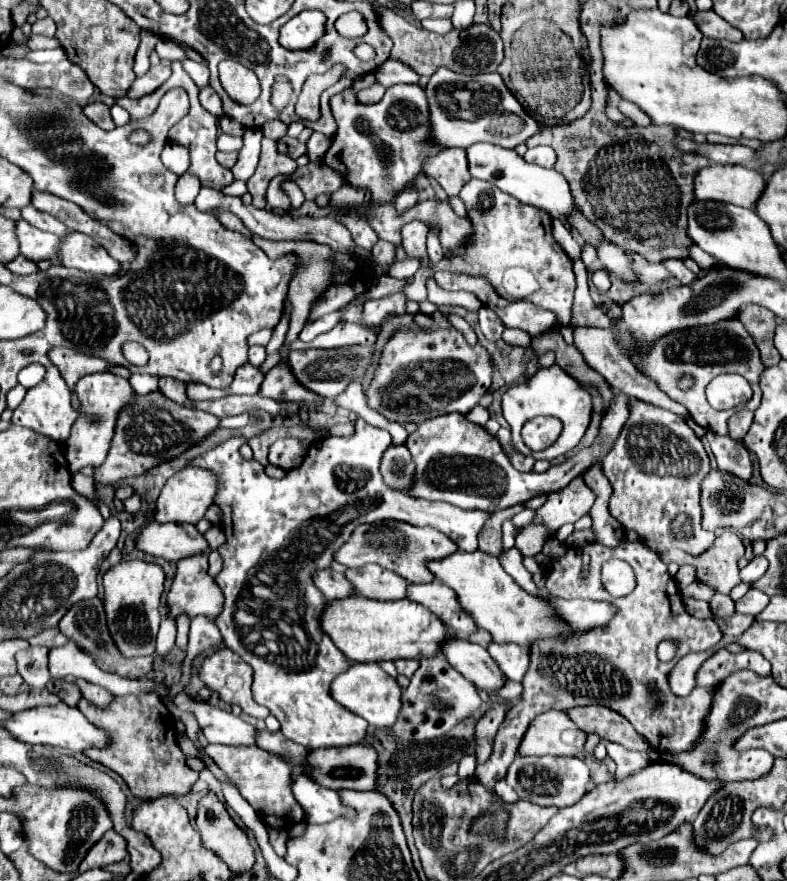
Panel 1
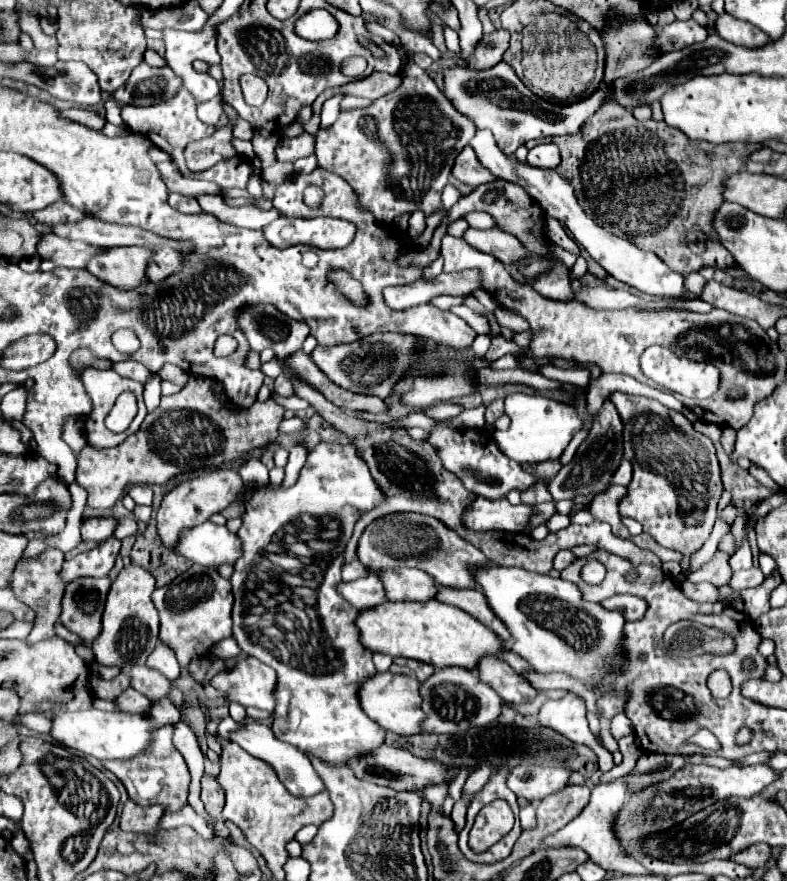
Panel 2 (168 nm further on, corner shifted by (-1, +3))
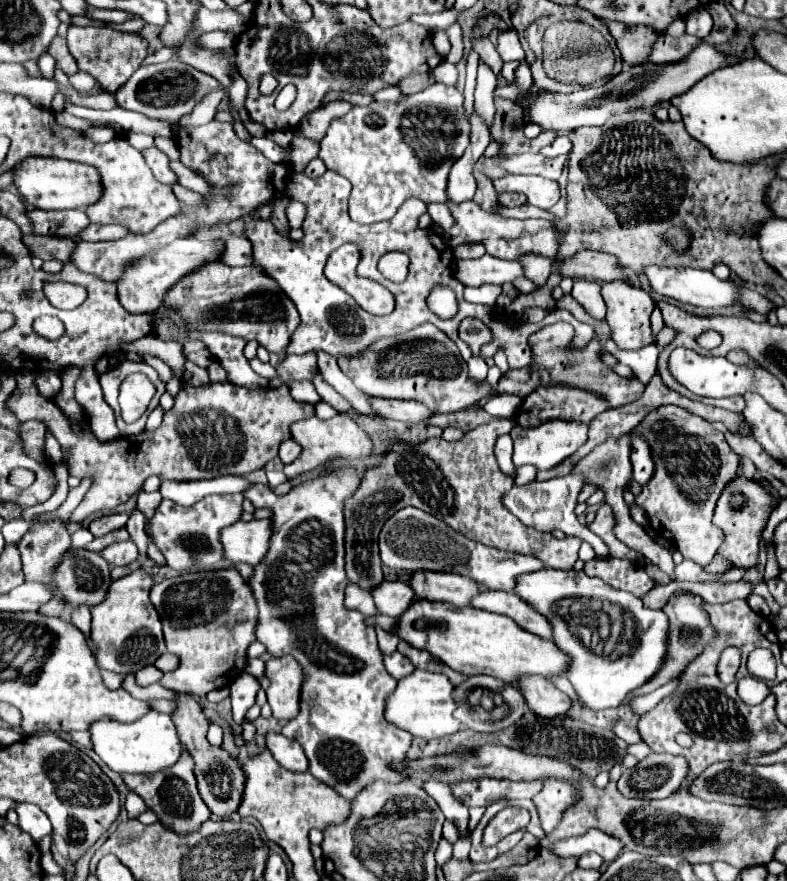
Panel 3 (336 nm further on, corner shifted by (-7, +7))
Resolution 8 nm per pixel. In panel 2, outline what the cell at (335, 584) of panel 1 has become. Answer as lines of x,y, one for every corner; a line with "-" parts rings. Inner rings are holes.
368,574
366,578
354,580
354,582
340,582
338,592
358,610
376,608
378,604
386,602
386,592
382,590
382,582
376,574

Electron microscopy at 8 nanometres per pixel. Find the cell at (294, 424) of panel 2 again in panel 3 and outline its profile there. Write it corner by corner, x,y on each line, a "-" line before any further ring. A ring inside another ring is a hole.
336,414
330,420
320,420
316,416
310,416
310,418
294,422
290,426
290,432
292,432
292,438
302,446
302,454
292,464
284,466
284,474
288,476
288,480
296,478
302,472
310,472
310,470
318,468
320,464
324,464
330,458
338,458
338,456
342,456
342,458
364,458
364,456
372,454
370,438
346,414

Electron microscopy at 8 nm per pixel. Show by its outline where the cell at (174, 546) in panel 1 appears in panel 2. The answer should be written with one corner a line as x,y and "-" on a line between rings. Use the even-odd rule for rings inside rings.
204,522
180,534
178,554
196,564
218,568
220,564
234,564
242,556
242,542
226,526

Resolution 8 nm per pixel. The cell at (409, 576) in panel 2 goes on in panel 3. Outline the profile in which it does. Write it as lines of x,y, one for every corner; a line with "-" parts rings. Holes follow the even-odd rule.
416,570
408,580
414,596
424,600
442,600
454,606
470,606
470,598
476,596
478,584
452,572

